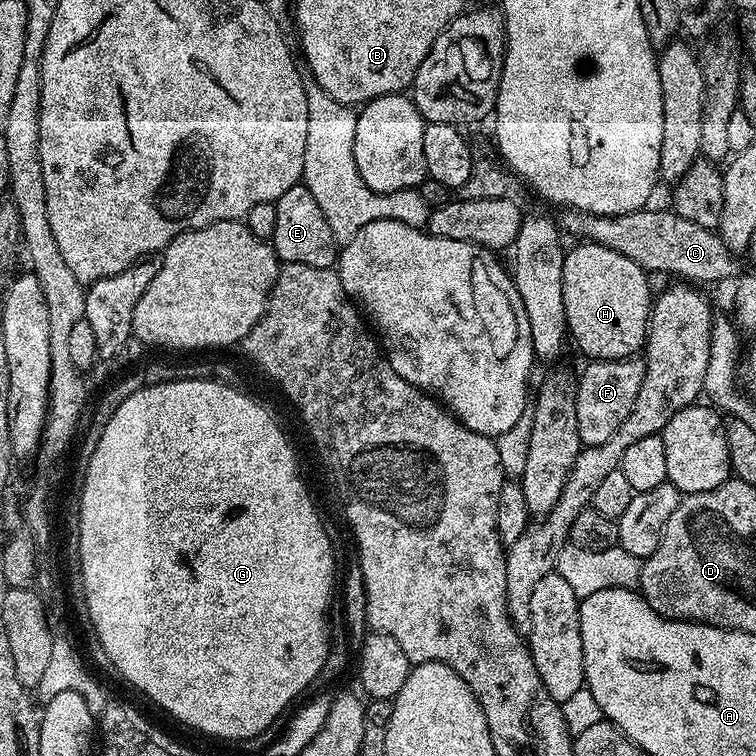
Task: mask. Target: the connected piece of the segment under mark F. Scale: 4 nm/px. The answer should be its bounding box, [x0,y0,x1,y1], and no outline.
[574,358,644,446]

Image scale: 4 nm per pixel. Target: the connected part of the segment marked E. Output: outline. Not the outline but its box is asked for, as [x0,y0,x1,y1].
[270,183,338,268]

